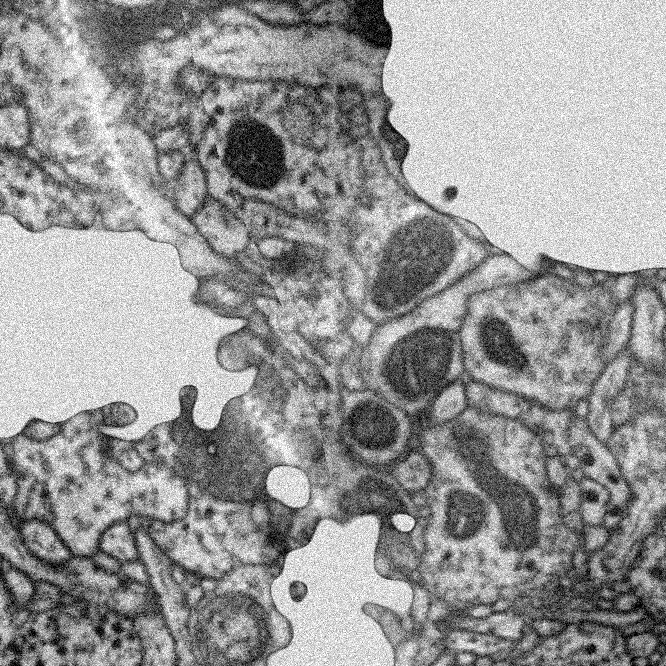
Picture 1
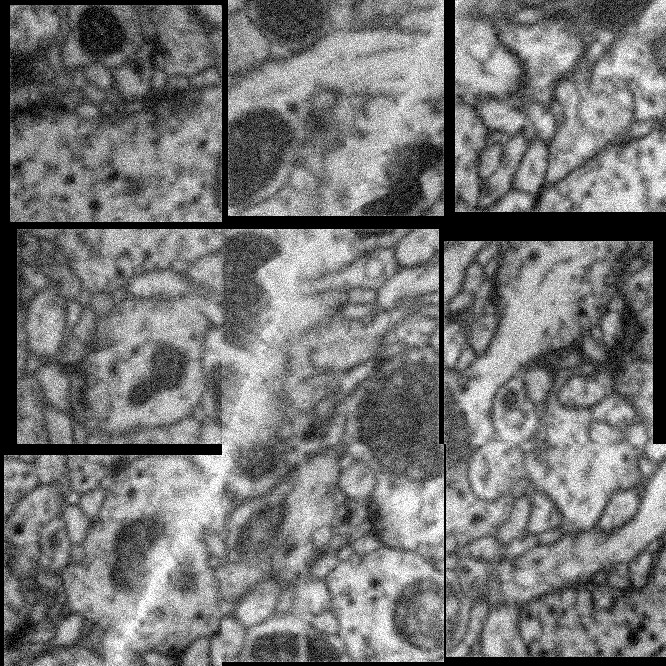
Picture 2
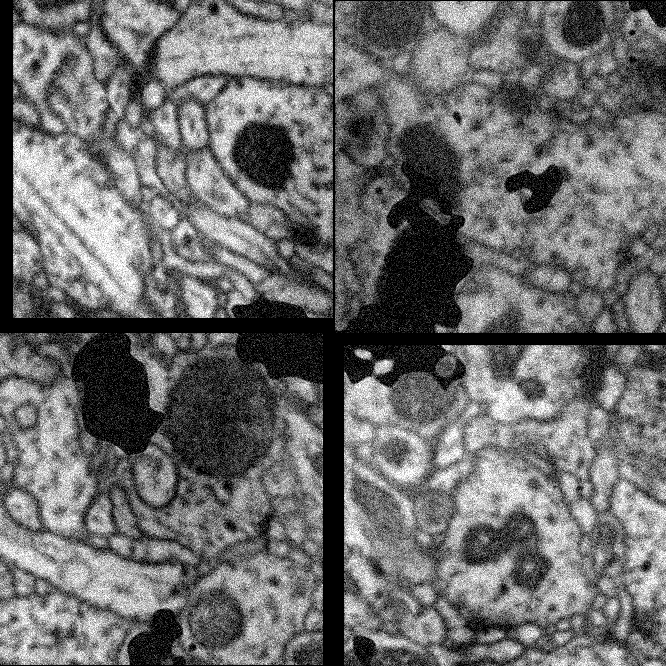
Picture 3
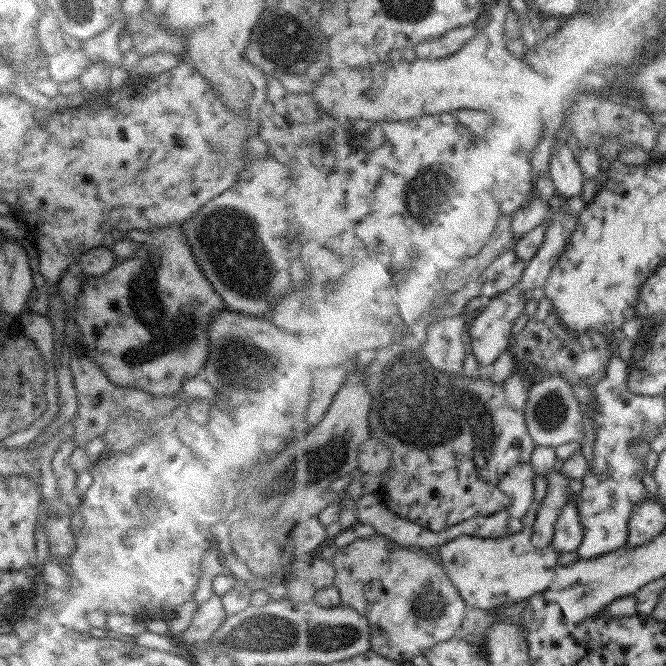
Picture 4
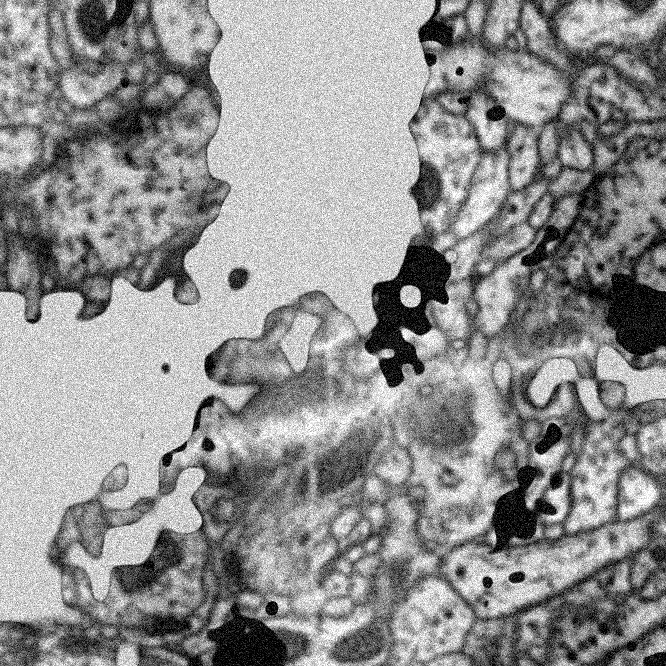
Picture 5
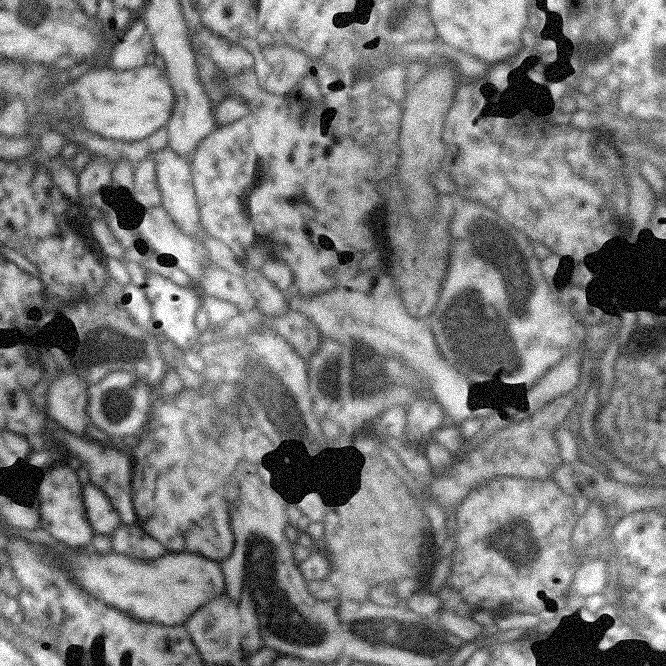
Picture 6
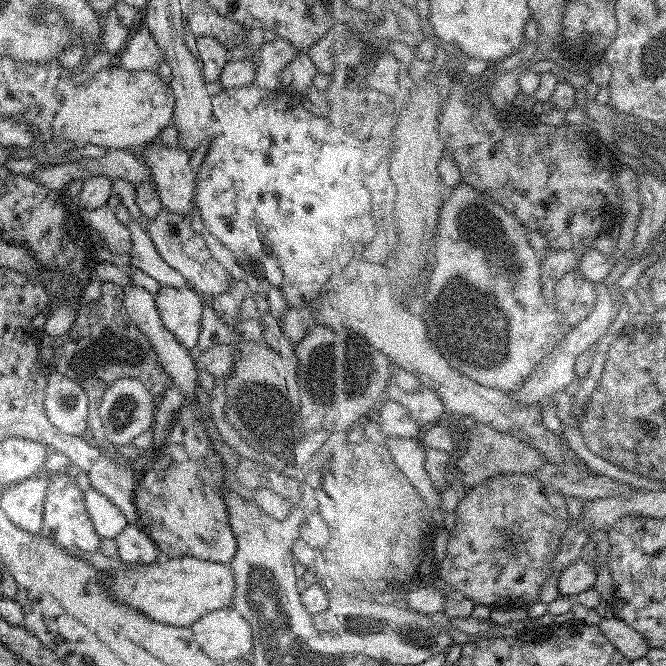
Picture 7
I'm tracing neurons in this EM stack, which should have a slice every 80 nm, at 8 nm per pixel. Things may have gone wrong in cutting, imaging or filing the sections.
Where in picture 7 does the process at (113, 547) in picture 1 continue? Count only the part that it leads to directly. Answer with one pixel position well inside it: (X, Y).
(107, 521)

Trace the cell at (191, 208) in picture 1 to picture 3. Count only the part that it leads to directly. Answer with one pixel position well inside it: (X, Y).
(192, 129)

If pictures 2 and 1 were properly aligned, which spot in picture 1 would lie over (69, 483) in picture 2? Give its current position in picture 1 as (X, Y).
(578, 447)

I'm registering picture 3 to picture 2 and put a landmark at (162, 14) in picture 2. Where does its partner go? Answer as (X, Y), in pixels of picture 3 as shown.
(523, 11)

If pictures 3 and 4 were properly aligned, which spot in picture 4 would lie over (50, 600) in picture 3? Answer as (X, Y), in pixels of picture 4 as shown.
(616, 618)

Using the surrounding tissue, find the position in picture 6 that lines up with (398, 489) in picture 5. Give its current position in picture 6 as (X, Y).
(260, 473)

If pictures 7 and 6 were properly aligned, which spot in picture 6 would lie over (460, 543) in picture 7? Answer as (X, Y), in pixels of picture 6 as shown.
(466, 548)

